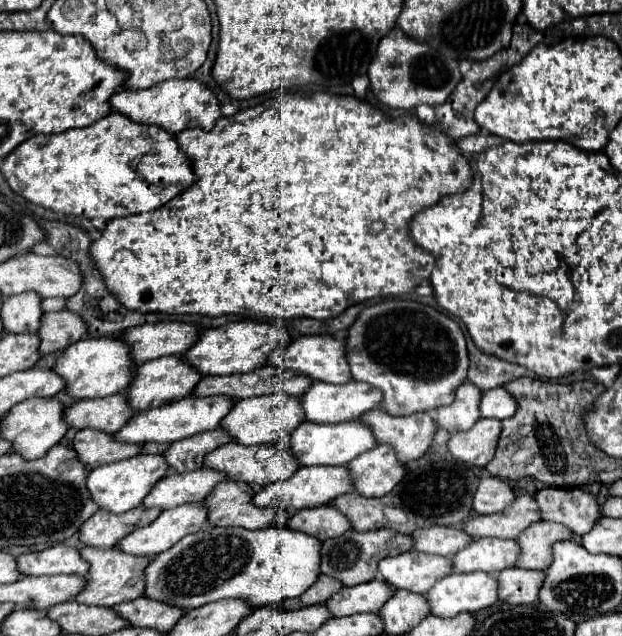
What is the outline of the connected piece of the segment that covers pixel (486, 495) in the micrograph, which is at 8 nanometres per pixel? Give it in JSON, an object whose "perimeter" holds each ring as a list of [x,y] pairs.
{"perimeter":[[[485,477],[479,483],[479,489],[473,499],[473,509],[479,515],[503,511],[511,501],[515,499],[515,491],[507,481],[495,479],[495,477]]]}

